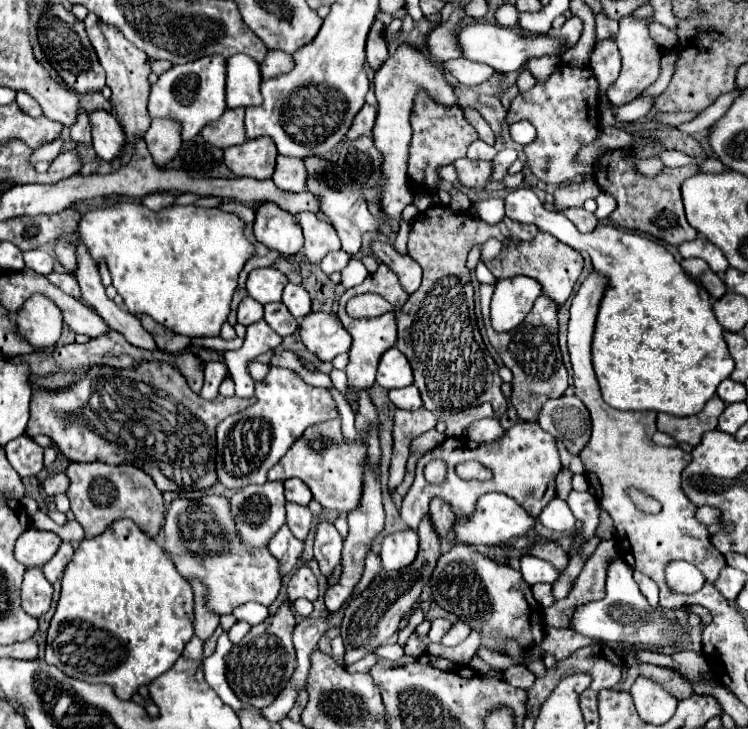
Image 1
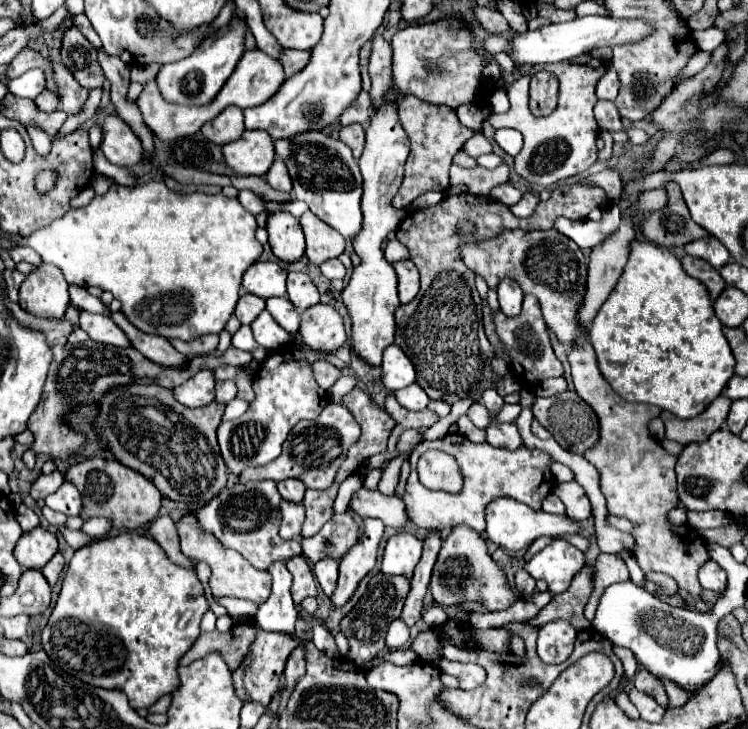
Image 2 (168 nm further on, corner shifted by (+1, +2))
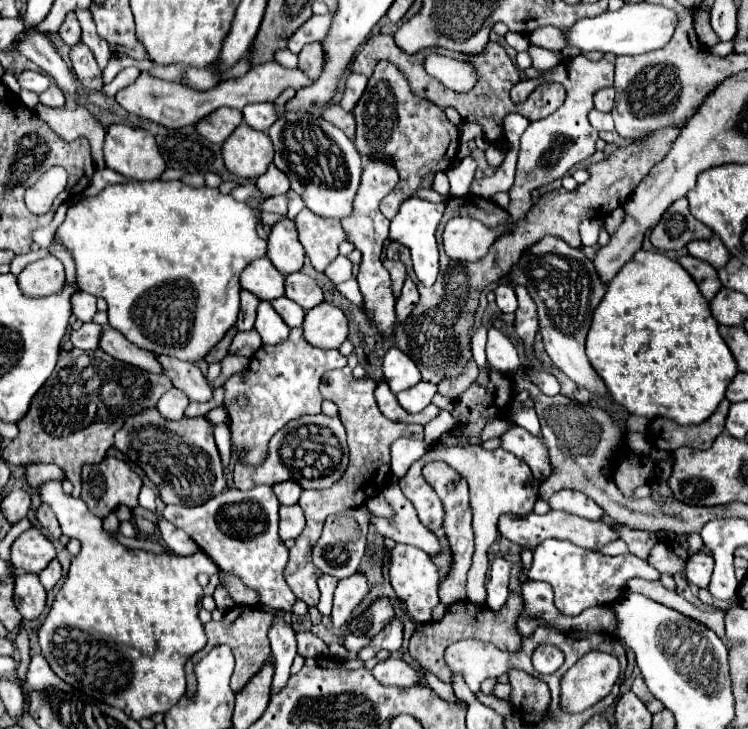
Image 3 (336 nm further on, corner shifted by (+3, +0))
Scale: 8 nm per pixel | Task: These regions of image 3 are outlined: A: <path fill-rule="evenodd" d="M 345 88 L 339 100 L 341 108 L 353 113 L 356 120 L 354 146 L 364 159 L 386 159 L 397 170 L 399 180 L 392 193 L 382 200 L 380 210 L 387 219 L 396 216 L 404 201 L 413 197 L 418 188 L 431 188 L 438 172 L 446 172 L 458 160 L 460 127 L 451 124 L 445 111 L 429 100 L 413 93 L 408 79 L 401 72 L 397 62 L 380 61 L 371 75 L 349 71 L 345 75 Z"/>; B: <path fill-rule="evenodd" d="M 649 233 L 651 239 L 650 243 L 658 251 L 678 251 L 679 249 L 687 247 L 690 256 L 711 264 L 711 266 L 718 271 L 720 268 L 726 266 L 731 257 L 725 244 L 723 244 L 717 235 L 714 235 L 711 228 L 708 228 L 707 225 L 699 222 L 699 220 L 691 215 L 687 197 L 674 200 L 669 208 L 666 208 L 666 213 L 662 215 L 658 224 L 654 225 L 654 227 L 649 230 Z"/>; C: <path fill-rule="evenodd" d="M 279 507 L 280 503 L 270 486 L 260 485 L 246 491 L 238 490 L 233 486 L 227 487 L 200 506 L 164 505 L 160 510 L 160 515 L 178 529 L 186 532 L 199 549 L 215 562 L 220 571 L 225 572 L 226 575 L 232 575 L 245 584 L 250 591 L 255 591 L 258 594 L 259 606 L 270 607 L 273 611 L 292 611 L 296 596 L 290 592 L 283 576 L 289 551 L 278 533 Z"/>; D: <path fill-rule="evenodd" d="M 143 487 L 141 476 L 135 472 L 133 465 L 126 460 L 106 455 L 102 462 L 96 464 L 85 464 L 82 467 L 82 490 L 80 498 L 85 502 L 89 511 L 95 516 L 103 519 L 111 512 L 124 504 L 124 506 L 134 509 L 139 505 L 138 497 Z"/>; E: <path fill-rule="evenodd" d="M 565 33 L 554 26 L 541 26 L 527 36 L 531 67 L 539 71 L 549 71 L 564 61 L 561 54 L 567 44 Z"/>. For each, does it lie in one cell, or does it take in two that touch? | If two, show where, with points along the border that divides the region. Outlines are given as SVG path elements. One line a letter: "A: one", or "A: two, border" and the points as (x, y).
A: two, border (368, 76), (362, 94), (356, 101), (352, 111)
B: two, border (714, 235), (704, 239), (693, 239), (685, 246)
C: one
D: one
E: two, border (530, 45), (534, 44), (560, 52)

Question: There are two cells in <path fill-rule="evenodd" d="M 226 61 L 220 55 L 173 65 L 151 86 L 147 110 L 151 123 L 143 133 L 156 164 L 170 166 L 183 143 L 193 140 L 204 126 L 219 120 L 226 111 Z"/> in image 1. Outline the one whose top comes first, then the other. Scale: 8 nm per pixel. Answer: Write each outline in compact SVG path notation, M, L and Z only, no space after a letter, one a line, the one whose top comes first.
M220 55L173 65L151 86L147 110L150 119L172 119L181 123L183 143L193 140L204 126L219 120L226 111L226 61Z
M151 119L148 130L143 133L143 138L154 162L162 166L170 166L183 144L181 123L172 119Z

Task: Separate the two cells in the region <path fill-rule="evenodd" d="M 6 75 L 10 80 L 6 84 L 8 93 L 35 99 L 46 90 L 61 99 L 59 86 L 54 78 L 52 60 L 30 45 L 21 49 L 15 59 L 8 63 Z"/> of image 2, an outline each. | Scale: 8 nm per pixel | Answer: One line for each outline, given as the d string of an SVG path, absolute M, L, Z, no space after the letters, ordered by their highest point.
M30 45L21 49L15 59L8 63L6 75L11 81L12 78L18 78L18 76L25 74L28 70L34 69L43 70L46 81L45 90L50 91L57 99L61 99L59 86L54 78L52 60L47 56L43 56L39 50L31 48Z
M28 70L25 74L12 78L7 85L8 93L19 97L35 99L45 90L45 76L43 70Z

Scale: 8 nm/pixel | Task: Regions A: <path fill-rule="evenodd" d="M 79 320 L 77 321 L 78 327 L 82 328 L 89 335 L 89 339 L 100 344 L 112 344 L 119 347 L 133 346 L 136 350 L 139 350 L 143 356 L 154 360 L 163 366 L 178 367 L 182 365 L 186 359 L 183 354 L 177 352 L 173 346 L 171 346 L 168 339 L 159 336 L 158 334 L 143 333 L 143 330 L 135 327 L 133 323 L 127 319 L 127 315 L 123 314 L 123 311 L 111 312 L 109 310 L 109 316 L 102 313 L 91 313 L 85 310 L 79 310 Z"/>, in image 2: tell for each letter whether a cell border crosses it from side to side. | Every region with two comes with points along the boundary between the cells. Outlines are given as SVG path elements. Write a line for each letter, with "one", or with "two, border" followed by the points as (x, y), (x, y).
A: two, border (110, 316), (110, 319), (126, 336), (130, 344)

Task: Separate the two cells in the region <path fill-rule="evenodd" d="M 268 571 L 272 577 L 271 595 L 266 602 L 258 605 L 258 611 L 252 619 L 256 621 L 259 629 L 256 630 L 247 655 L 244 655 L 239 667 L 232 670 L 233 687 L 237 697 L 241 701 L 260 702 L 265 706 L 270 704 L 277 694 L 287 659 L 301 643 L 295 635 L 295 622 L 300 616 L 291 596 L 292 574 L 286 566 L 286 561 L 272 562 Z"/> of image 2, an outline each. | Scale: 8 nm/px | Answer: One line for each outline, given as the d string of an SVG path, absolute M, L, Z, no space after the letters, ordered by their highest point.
M282 560L272 562L268 571L272 577L271 595L266 602L258 605L252 620L260 629L293 634L296 632L295 622L300 616L290 592L292 574L286 561Z
M257 629L252 644L244 655L239 667L232 670L232 681L235 694L241 701L260 702L267 706L277 694L282 682L287 659L295 648L300 646L300 640L293 634L283 632L271 632Z

